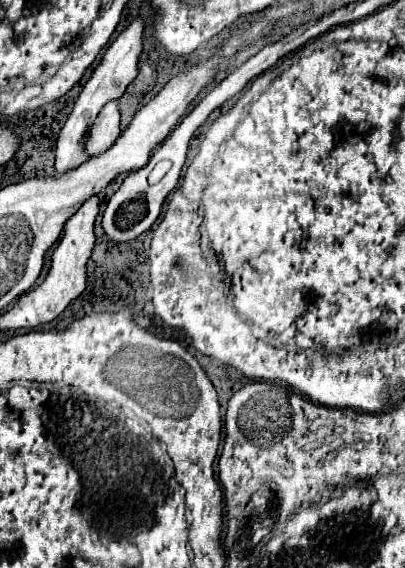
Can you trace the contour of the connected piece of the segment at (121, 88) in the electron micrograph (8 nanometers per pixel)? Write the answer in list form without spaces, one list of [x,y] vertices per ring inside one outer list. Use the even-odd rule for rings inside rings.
[[[137,17],[113,43],[111,47],[105,51],[101,65],[93,71],[91,79],[85,83],[69,119],[65,121],[59,139],[57,139],[57,155],[55,155],[55,171],[57,173],[65,173],[81,163],[85,163],[89,159],[89,155],[85,153],[85,141],[87,141],[87,129],[91,129],[95,117],[99,115],[99,111],[103,109],[105,103],[121,99],[121,95],[125,93],[127,85],[137,77],[137,63],[139,63],[139,55],[143,51],[143,31],[145,31],[145,21],[141,17]]]

